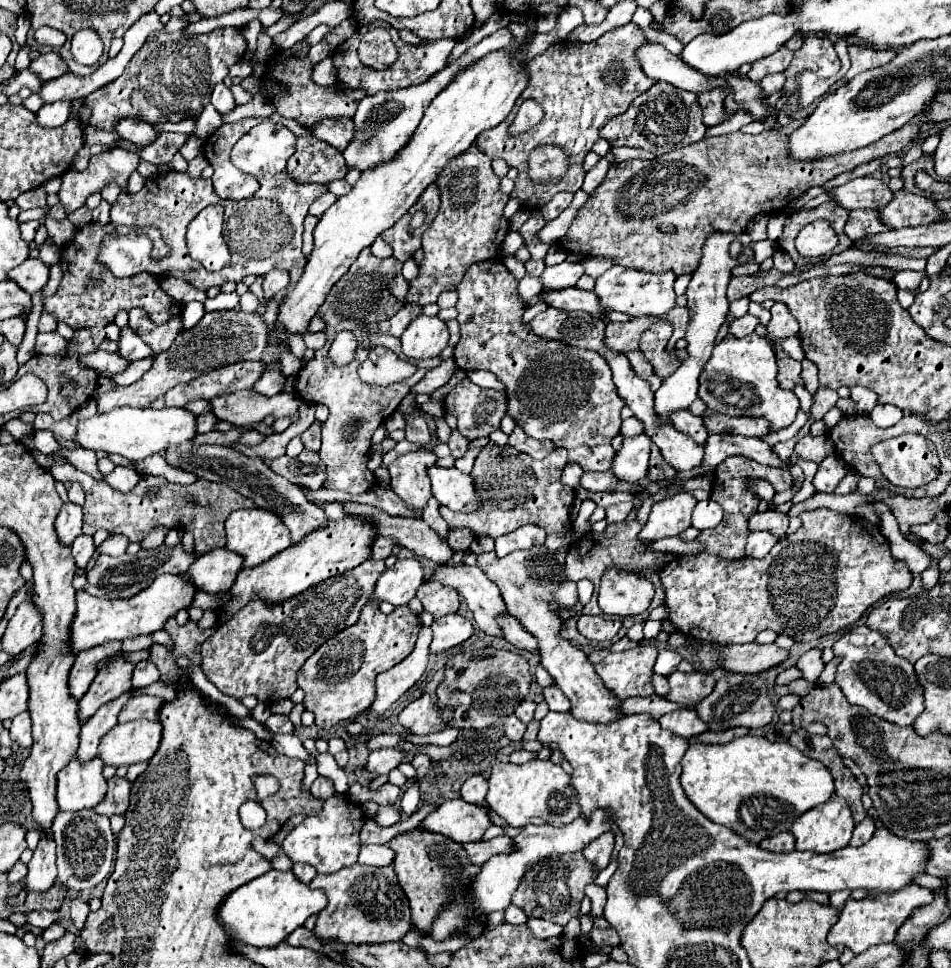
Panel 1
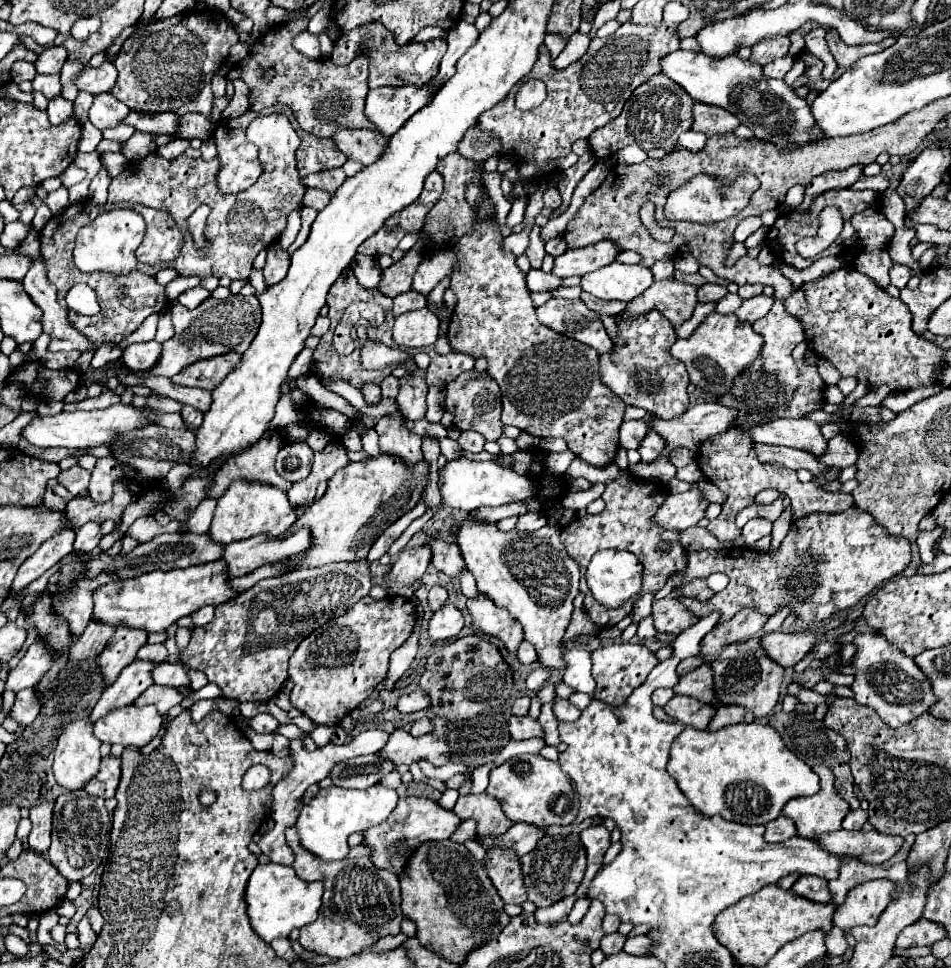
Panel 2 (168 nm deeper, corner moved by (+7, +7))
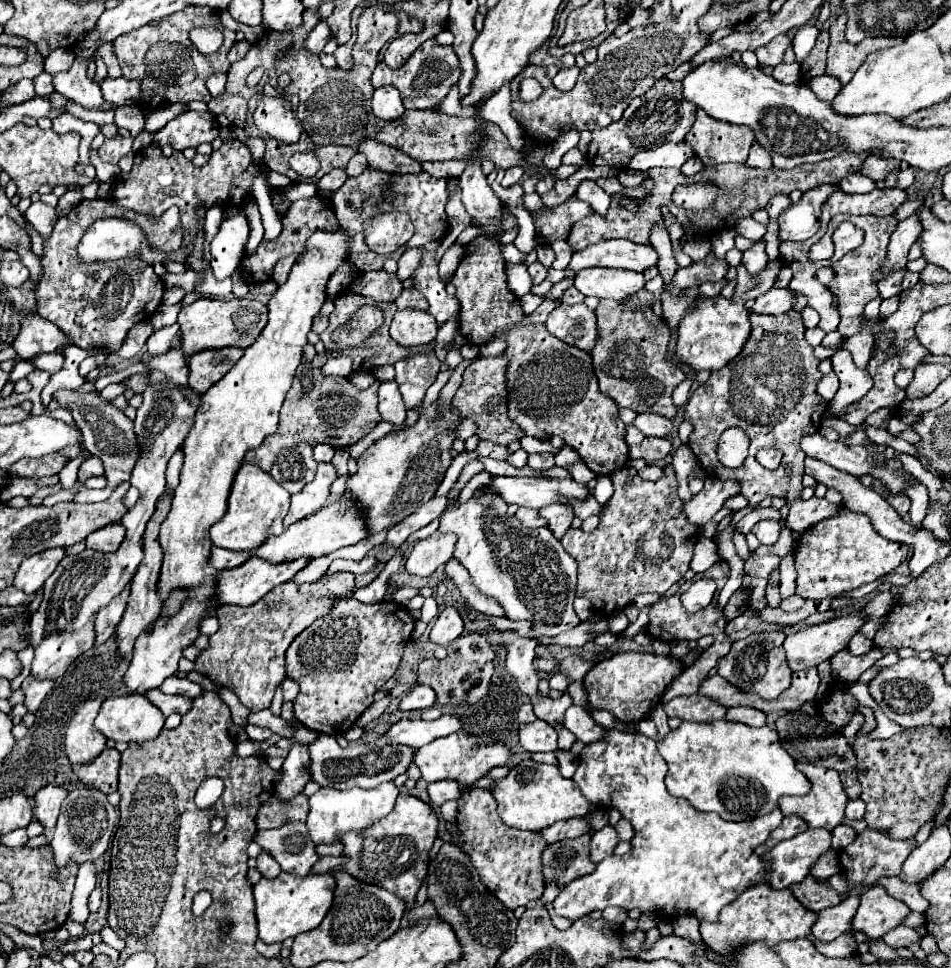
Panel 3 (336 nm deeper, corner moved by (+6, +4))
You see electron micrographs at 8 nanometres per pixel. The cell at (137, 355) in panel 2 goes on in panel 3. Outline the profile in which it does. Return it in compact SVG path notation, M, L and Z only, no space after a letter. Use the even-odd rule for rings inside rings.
M171 349L159 357L143 357L143 365L147 365L149 369L159 369L167 375L167 379L175 381L177 385L187 385L189 379L189 365L187 365L187 357L181 349Z

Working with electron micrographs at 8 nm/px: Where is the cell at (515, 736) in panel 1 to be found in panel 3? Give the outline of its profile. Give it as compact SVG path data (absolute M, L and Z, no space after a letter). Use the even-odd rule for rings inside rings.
M533 721L529 725L521 725L519 739L525 751L537 753L537 751L557 751L557 731L551 729L545 721Z

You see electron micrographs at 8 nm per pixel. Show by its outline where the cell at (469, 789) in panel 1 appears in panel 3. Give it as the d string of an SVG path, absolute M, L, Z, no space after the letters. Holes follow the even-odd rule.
M435 781L435 783L429 783L427 787L427 793L429 793L429 799L433 805L443 805L445 801L449 799L457 799L461 797L461 789L459 789L459 783L457 781Z

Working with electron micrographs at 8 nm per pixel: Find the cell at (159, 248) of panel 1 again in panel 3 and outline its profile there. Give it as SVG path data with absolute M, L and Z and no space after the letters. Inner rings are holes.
M85 199L73 207L67 217L57 221L51 237L45 241L43 277L37 289L39 317L55 323L81 349L107 347L117 351L135 323L153 317L155 309L161 305L165 285L161 277L155 275L153 267L139 257L127 257L127 261L99 261L99 265L83 265L83 261L75 257L75 245L79 245L79 237L83 237L87 225L93 225L103 217L127 217L129 221L138 224L145 232L147 243L157 249L179 249L183 231L177 207L171 207L160 218L151 218L119 207L113 201ZM103 283L107 283L107 287L103 287Z

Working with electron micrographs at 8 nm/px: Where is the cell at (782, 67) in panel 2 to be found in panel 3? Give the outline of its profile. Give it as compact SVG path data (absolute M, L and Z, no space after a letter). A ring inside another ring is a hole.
M781 63L775 67L773 77L781 83L799 83L799 63Z

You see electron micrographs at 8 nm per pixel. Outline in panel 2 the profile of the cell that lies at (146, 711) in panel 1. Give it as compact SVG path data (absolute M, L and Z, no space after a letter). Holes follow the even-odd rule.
M152 684L146 692L142 692L142 694L134 700L134 706L142 708L142 706L152 704L152 706L158 708L158 712L160 712L162 716L166 716L166 712L168 712L172 706L180 704L180 702L182 702L182 696L178 694L178 690Z

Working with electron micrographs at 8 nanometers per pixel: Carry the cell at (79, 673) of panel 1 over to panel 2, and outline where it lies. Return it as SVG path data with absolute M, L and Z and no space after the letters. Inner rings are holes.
M92 620L82 636L72 644L70 648L70 662L80 662L80 660L96 660L100 652L106 648L108 640L114 636L114 626L102 624Z

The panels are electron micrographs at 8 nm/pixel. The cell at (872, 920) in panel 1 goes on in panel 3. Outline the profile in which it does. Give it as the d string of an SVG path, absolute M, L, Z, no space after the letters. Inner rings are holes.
M875 885L861 895L851 929L863 931L867 937L881 939L885 933L901 925L909 913L911 909L903 901L893 899L881 885Z

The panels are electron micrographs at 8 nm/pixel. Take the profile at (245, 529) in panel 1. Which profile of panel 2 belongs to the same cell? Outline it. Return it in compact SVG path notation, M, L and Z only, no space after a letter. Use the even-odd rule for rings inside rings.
M236 480L230 484L226 494L218 500L210 534L218 544L230 544L236 540L258 536L258 534L268 534L274 538L274 536L280 536L284 530L288 530L294 520L296 520L296 512L282 490L266 484Z

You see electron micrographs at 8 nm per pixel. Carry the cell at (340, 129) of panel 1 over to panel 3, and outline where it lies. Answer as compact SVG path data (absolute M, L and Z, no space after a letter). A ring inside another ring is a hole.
M367 139L359 145L359 151L367 155L369 167L379 169L385 173L421 173L421 163L415 161L413 157L405 155L403 151L389 147L385 143L379 143L375 139Z

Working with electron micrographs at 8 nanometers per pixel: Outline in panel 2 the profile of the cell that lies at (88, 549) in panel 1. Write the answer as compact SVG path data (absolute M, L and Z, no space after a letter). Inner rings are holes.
M88 522L82 528L76 530L76 540L74 540L74 550L82 550L82 552L92 552L98 542L100 542L102 534L100 534L100 524L98 522Z

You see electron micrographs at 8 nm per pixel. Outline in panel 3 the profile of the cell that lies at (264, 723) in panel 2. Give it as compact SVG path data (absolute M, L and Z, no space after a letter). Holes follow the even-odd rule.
M247 725L245 727L245 731L247 731L247 735L249 735L249 739L251 741L267 741L273 733L269 731L269 729L263 729L263 727L255 727L255 725Z

